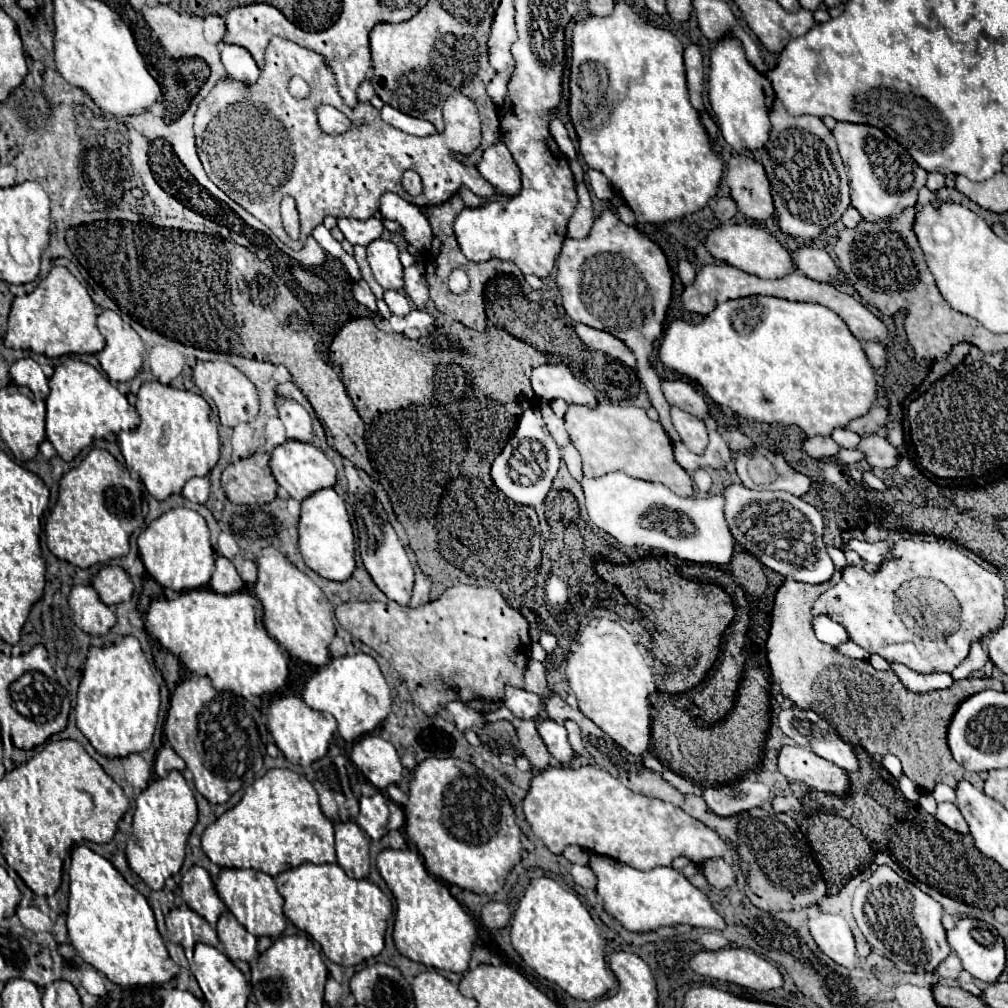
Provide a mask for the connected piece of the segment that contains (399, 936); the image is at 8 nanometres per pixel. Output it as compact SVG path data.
M387 848L377 856L377 868L395 896L395 948L413 962L437 970L465 972L476 942L477 924L451 896L447 884L429 874L421 856L413 850Z

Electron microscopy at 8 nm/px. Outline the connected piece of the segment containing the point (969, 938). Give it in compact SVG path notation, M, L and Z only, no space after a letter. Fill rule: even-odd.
M973 918L959 920L957 926L947 932L947 940L949 940L951 948L957 952L957 956L961 958L963 968L969 974L973 974L975 978L979 978L983 982L995 982L999 978L999 974L1005 970L1005 944L1003 944L1003 938L999 936L999 932L991 924L973 920Z

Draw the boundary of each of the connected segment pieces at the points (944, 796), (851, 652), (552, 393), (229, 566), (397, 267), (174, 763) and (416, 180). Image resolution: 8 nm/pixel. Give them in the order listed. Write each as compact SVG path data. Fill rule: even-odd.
M937 784L937 788L931 794L933 794L933 798L937 802L955 802L957 800L955 790L951 786L947 786L947 784Z
M847 640L839 646L835 646L835 650L843 656L849 656L849 658L859 658L859 660L869 660L869 652L863 650L859 644L855 644L853 640Z
M541 364L531 370L531 386L541 404L563 398L575 404L597 404L595 394L581 384L565 364Z
M217 556L215 566L217 568L215 568L213 578L209 582L211 590L215 590L217 594L233 594L233 592L239 592L243 588L245 582L237 574L237 570L235 570L231 560L225 560L223 556Z
M377 238L367 246L367 260L371 264L375 280L385 290L403 288L403 266L399 260L399 250L391 240Z
M163 746L157 754L157 760L155 760L155 774L157 774L157 778L165 778L171 770L183 772L185 762L173 752L171 746Z
M407 170L403 174L402 186L412 196L419 195L422 192L421 178L413 170Z

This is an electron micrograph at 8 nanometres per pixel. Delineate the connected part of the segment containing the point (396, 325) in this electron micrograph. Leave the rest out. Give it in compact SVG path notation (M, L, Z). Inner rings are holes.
M413 308L411 314L401 320L397 316L391 316L389 324L391 324L393 332L405 334L409 338L423 338L423 336L431 334L435 328L435 320L425 310L419 310L419 308Z

